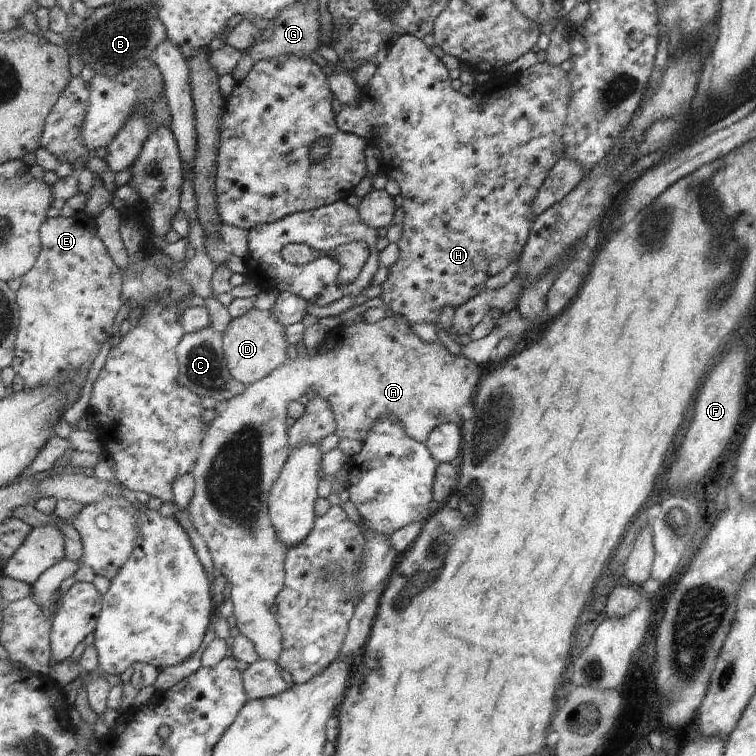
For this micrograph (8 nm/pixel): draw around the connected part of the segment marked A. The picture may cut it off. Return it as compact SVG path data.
M385 317L376 323L363 320L351 326L337 326L328 332L317 354L301 349L294 360L287 359L281 368L267 378L249 385L241 396L217 402L214 407L216 415L201 447L200 459L193 468L195 496L188 511L195 528L211 549L215 568L230 584L236 627L241 635L253 641L261 660L279 664L279 654L284 651L284 634L269 609L276 604L277 596L285 588L285 567L290 549L281 542L281 536L277 536L267 502L291 452L291 447L285 448L285 422L289 404L295 400L299 402L303 396L313 398L316 395L327 400L335 414L335 434L340 439L349 438L363 443L381 416L395 414L409 436L426 443L429 435L442 424L455 423L461 426L461 408L472 404L480 387L479 382L479 363L467 357L453 356L443 344L427 344L417 336L409 323Z

